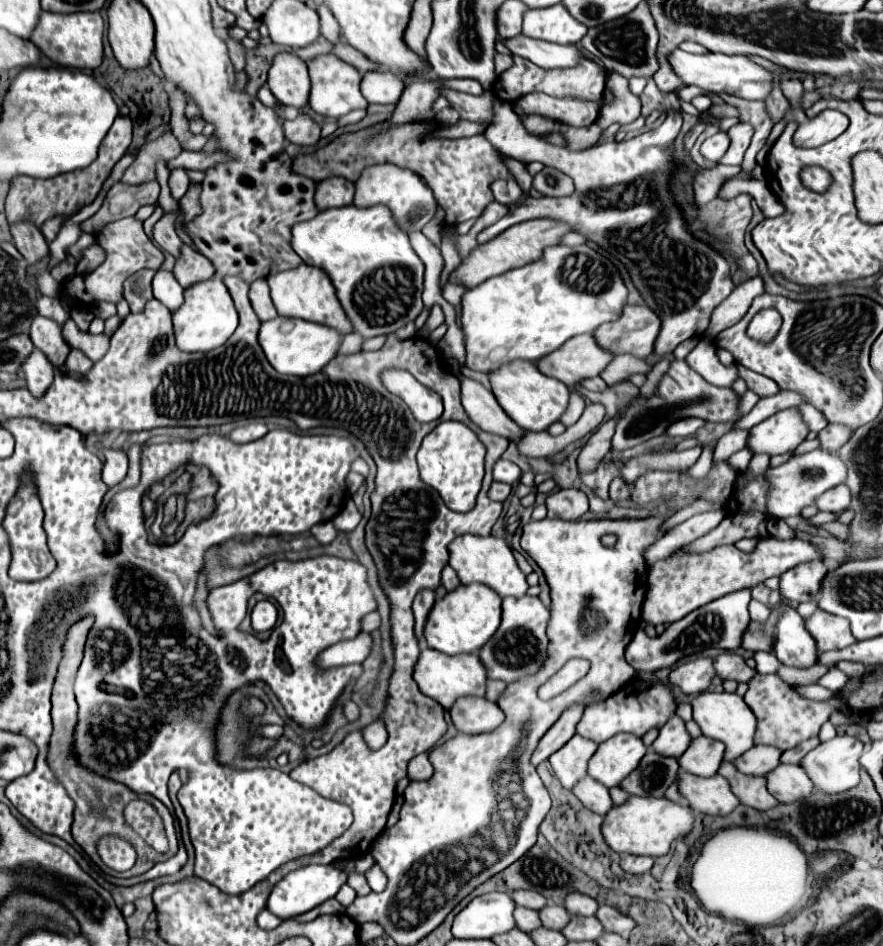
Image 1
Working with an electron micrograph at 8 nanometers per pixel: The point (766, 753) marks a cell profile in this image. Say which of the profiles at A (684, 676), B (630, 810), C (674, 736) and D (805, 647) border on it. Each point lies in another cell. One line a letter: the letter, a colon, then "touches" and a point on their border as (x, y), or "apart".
A: apart
B: apart
C: apart
D: apart

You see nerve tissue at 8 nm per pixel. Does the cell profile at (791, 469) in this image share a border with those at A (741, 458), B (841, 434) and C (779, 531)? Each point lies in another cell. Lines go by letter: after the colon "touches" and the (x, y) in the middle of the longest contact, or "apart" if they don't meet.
A: apart
B: touches (825, 450)
C: touches (775, 517)

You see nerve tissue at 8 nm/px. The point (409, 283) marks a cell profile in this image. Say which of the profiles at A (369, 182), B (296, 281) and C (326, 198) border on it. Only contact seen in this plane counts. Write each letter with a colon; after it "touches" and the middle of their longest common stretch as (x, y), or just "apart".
A: touches (390, 212)
B: touches (335, 291)
C: touches (336, 207)

